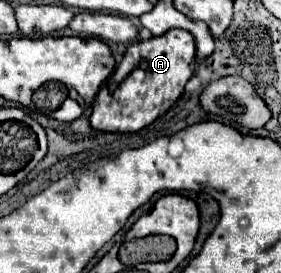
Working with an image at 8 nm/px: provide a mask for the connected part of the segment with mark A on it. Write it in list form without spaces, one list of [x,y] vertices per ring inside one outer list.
[[[170,29],[160,37],[132,43],[122,63],[96,95],[90,117],[92,127],[110,133],[136,133],[154,123],[184,93],[184,85],[194,75],[194,53],[194,37],[184,29]]]

